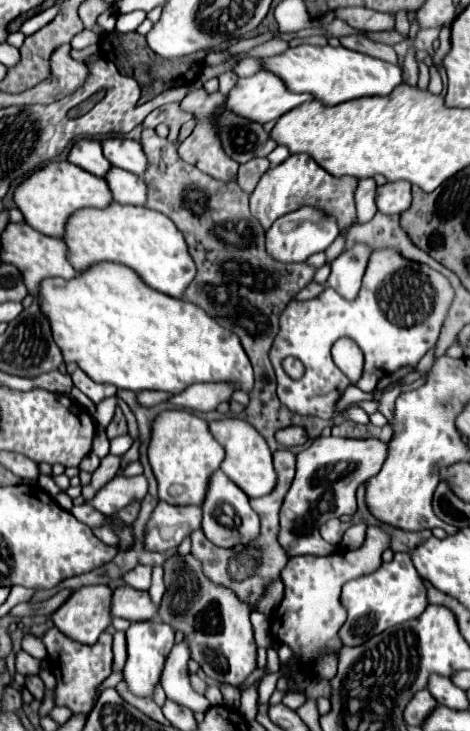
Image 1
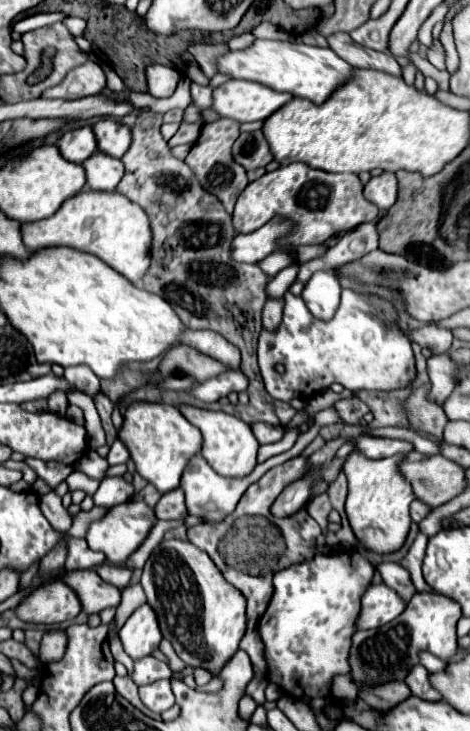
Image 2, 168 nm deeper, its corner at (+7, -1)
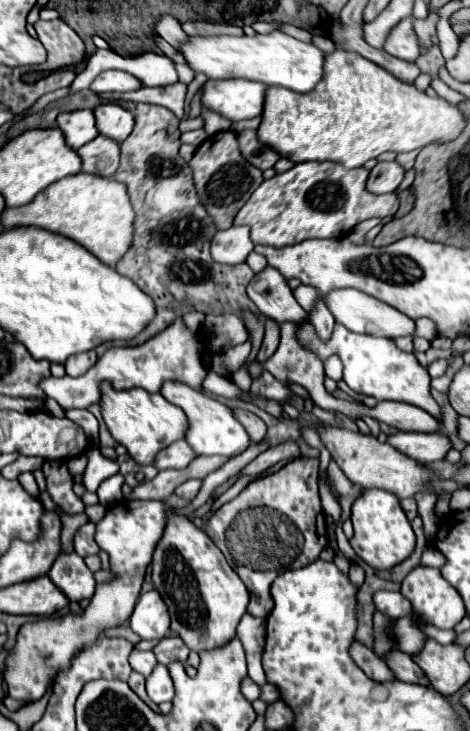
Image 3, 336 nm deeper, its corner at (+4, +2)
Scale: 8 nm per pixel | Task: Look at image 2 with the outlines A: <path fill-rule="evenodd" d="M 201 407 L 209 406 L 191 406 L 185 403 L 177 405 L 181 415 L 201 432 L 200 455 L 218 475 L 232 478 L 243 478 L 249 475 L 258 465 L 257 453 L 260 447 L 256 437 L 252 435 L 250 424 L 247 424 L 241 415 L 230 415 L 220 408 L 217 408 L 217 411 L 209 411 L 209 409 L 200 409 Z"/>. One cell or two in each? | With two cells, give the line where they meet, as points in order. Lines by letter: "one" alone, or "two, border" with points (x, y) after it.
A: one

